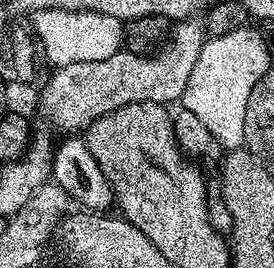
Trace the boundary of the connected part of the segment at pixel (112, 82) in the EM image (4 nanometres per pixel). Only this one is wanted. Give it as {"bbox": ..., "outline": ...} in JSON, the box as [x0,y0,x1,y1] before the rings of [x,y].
{"bbox":[40,16,206,132],"outline":[[[193,16],[175,23],[166,45],[156,52],[161,52],[161,54],[156,54],[153,58],[143,58],[143,53],[140,52],[121,52],[114,56],[106,56],[106,60],[86,60],[78,64],[57,66],[43,83],[44,91],[40,94],[40,106],[44,109],[45,116],[58,129],[68,130],[64,132],[83,132],[88,129],[91,122],[98,121],[102,116],[114,112],[114,108],[122,108],[126,104],[135,102],[179,103],[186,92],[190,72],[194,72],[194,64],[198,64],[198,52],[202,52],[205,41],[206,31],[203,17]]]}

